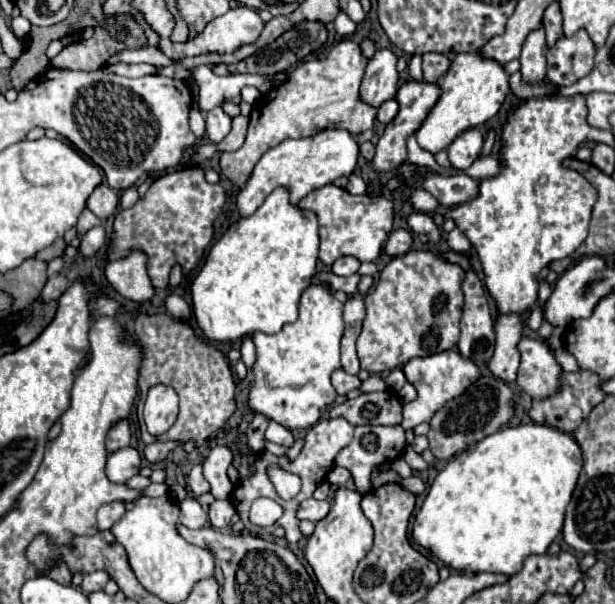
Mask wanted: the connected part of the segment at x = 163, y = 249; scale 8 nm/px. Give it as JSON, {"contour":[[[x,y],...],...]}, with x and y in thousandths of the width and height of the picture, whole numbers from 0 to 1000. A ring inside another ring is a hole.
{"contour":[[[317,273],[275,283],[252,296],[236,326],[213,346],[197,346],[187,356],[177,399],[177,432],[229,416],[239,422],[239,455],[249,475],[272,478],[272,462],[281,439],[294,439],[298,455],[307,455],[324,439],[337,406],[346,396],[346,366],[356,359],[363,339],[363,310],[337,303],[330,276]]]}

